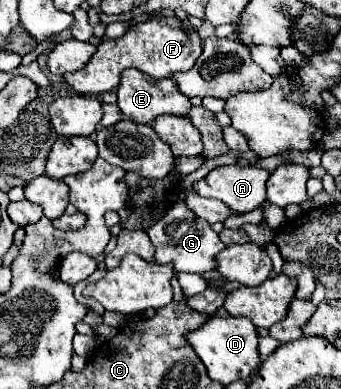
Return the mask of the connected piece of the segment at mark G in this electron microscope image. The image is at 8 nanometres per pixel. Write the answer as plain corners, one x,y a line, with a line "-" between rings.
184,201
172,205
162,221
148,229
148,237
156,247
156,263
172,263
174,271
186,273
206,273
216,269
216,255
226,247
218,233
200,217
194,217
192,209
186,209

